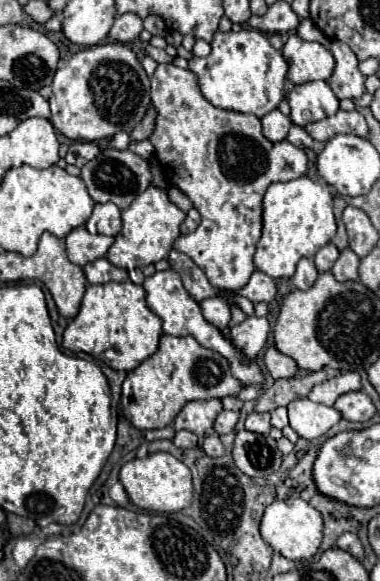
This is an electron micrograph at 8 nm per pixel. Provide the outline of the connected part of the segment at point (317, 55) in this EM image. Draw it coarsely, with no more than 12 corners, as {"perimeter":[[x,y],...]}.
{"perimeter":[[292,34],[282,50],[292,84],[328,80],[332,52]]}

